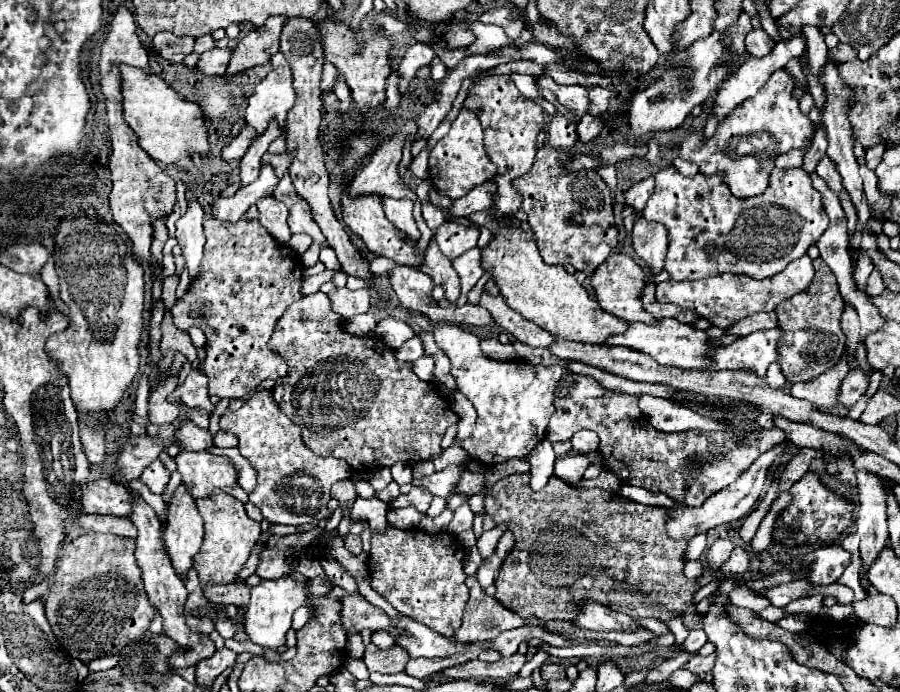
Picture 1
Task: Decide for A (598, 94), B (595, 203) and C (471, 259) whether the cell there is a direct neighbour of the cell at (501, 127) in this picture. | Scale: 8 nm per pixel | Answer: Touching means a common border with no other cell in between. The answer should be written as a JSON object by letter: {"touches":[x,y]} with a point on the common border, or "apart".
{"A":"apart","B":{"touches":[521,175]},"C":"apart"}

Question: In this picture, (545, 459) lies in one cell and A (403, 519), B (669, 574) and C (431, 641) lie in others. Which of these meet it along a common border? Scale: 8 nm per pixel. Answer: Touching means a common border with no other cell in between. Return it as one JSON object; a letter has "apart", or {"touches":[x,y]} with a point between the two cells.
{"A":"apart","B":{"touches":[539,489]},"C":"apart"}

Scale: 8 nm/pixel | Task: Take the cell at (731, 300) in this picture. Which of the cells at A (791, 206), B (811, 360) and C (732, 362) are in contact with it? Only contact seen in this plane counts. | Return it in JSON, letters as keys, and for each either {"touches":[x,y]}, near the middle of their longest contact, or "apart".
{"A":{"touches":[738,274]},"B":{"touches":[794,295]},"C":{"touches":[758,330]}}

